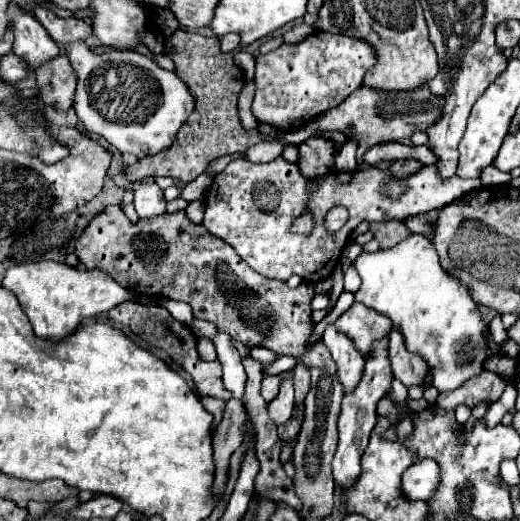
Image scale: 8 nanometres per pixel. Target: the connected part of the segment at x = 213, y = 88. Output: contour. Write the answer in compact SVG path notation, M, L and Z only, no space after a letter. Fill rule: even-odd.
M177 29L167 41L165 49L173 49L175 73L185 81L195 99L193 115L185 121L185 127L177 133L173 147L161 151L161 155L147 155L135 165L125 165L123 173L131 183L139 183L147 177L175 177L181 185L191 183L201 175L211 161L223 155L245 153L251 145L261 141L259 133L243 129L237 115L237 97L245 83L243 71L235 65L233 53L221 53L217 37L203 37L191 31Z

